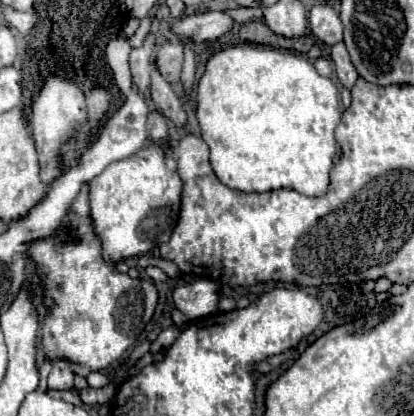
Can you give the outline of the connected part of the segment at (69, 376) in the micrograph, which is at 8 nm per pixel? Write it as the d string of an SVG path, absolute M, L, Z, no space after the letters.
M58 360L52 364L52 372L48 376L48 386L54 390L72 390L74 388L74 372L70 362Z

